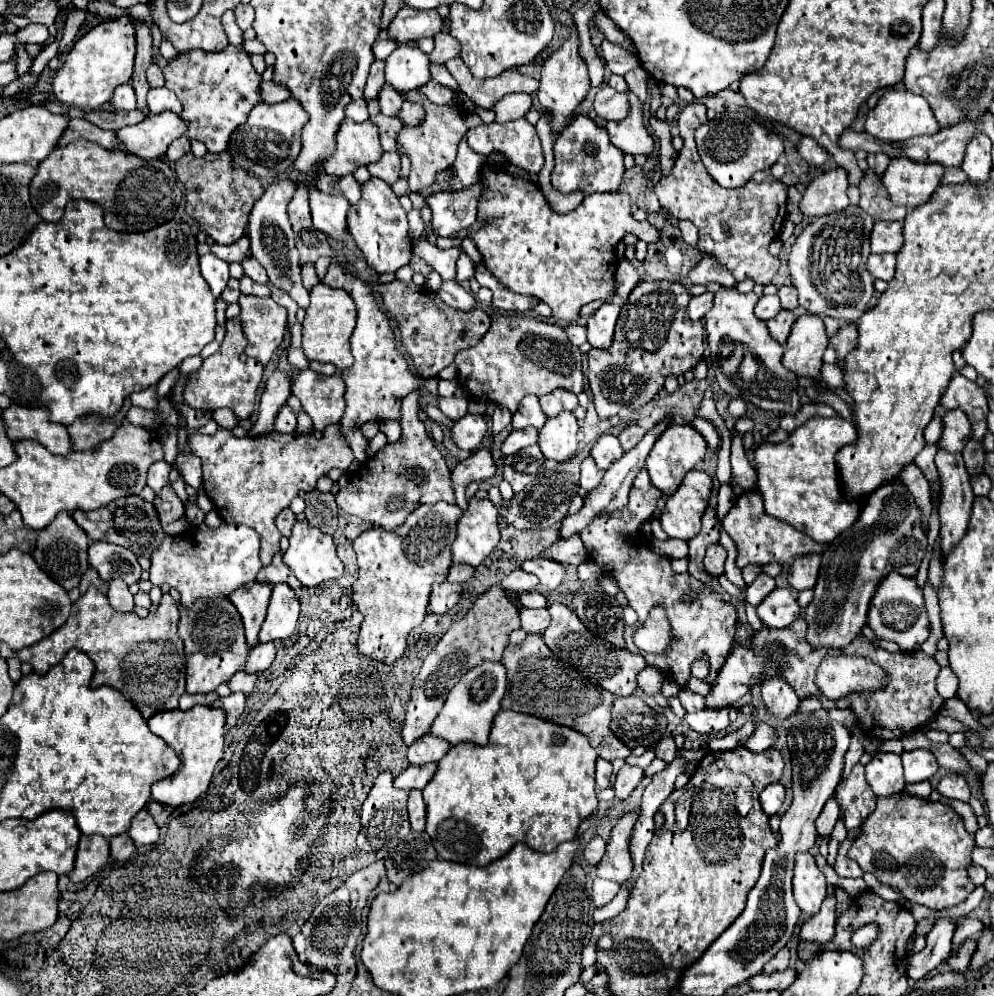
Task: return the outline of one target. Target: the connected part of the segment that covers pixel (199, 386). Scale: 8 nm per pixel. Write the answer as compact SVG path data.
M231 318L231 320L227 320L225 328L227 328L227 334L225 334L225 340L223 340L219 352L205 358L203 366L197 372L189 374L185 390L183 390L183 402L189 404L191 408L205 410L205 412L213 412L217 408L227 406L239 418L249 418L255 408L257 388L263 378L263 366L261 366L261 362L257 362L255 358L249 358L245 354L247 338L243 334L241 320Z

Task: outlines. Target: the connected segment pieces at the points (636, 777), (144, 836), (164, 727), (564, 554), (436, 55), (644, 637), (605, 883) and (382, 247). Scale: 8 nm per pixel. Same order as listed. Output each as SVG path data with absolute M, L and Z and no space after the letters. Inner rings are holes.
M625 764L625 766L617 772L617 778L615 778L615 784L613 784L617 798L625 800L625 798L639 786L641 780L643 780L643 770L637 768L637 766Z
M143 808L131 822L129 836L137 846L141 844L155 844L159 840L159 826L153 822L147 808Z
M193 706L185 712L169 710L169 712L153 714L153 718L149 718L147 724L153 734L161 736L177 752L181 760L181 766L173 776L159 780L151 786L151 798L167 806L181 806L181 804L195 802L209 788L213 770L217 762L223 758L225 712L215 706Z
M575 534L573 538L567 538L565 542L557 540L553 546L549 546L545 550L545 556L553 558L553 560L557 560L561 564L579 566L583 560L587 560L587 550L585 550L581 538Z
M443 30L441 34L435 36L435 50L429 54L429 58L435 62L445 62L459 56L459 50L461 50L459 42L447 30Z
M661 606L651 608L645 624L635 630L633 642L643 652L653 652L653 654L663 654L665 652L665 648L671 642L671 628L669 628L667 614Z
M595 878L593 880L593 892L591 892L591 900L597 908L609 904L615 894L619 892L619 884L615 882L609 882L609 880L601 880L601 878Z
M369 178L361 184L361 200L349 208L347 226L367 264L373 266L379 274L397 272L411 260L413 244L407 234L407 214L401 208L397 196L393 194L391 186L383 180Z

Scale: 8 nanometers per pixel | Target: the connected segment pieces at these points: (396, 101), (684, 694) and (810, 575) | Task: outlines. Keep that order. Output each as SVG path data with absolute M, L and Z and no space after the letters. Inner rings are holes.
M383 86L381 90L381 100L379 100L379 106L381 106L381 114L385 116L397 116L397 112L401 110L401 96L399 92L393 88L393 86Z
M687 688L679 692L679 700L681 700L681 704L687 712L699 712L699 710L705 708L705 698L691 692L691 690L687 690Z
M803 554L803 556L795 558L795 562L791 564L791 568L787 572L787 580L789 580L791 588L795 588L797 592L813 588L817 582L819 566L821 566L819 554Z

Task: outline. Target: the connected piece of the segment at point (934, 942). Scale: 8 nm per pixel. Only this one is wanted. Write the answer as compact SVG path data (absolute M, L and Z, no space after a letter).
M943 916L935 920L933 930L927 934L927 946L923 952L913 954L909 974L913 980L919 980L927 976L931 970L935 970L941 962L945 962L951 954L951 938L957 928L957 918Z

